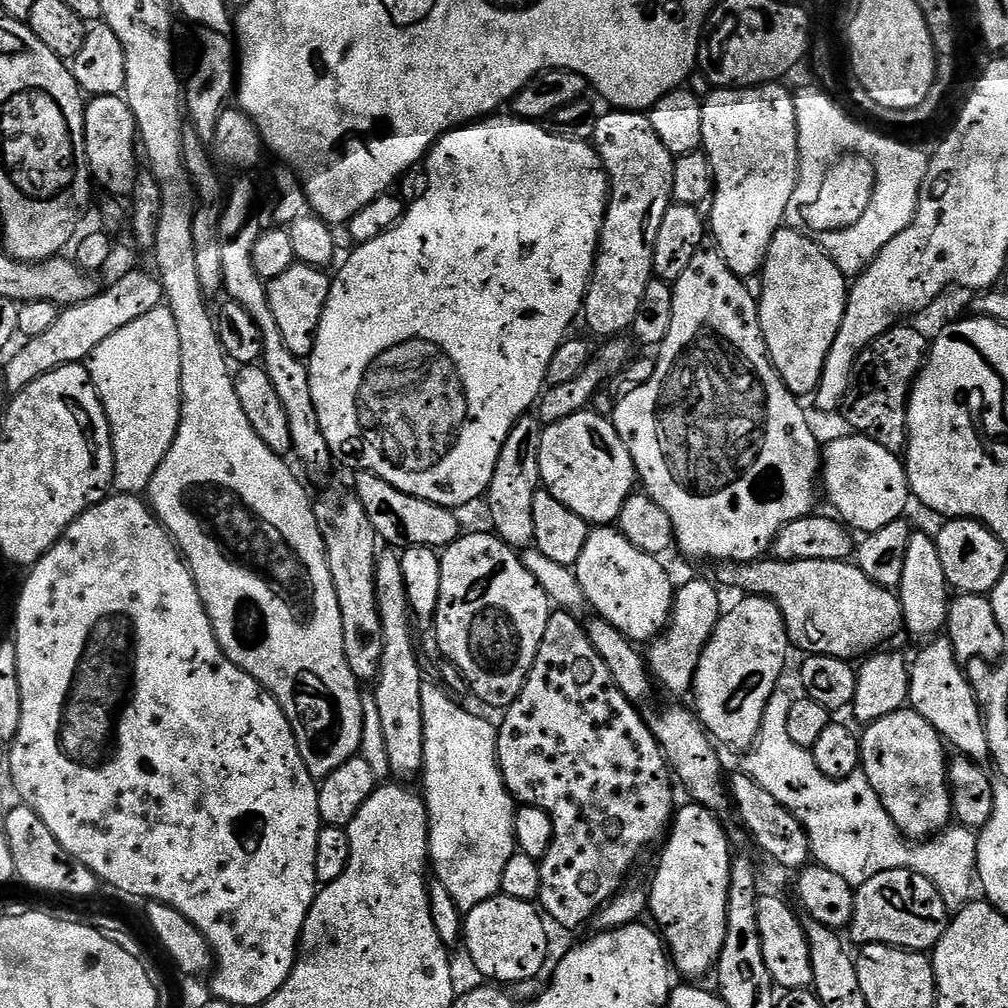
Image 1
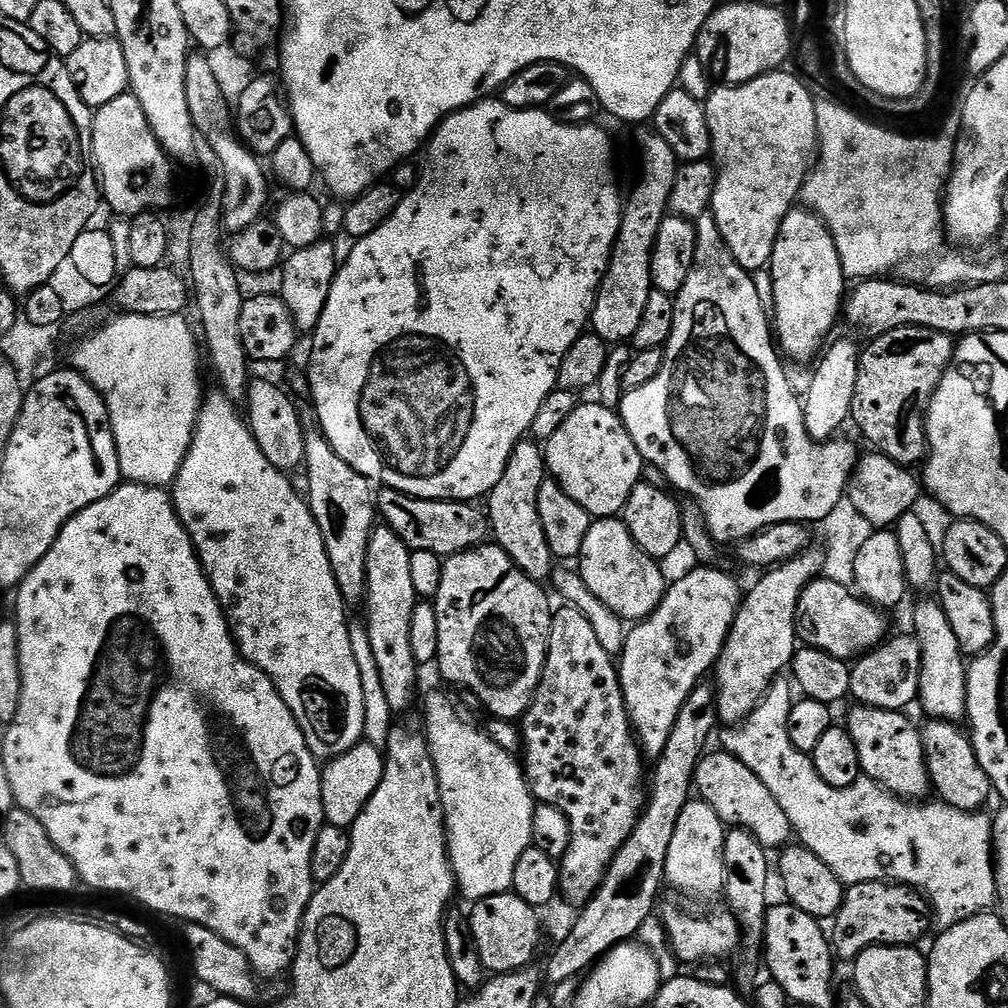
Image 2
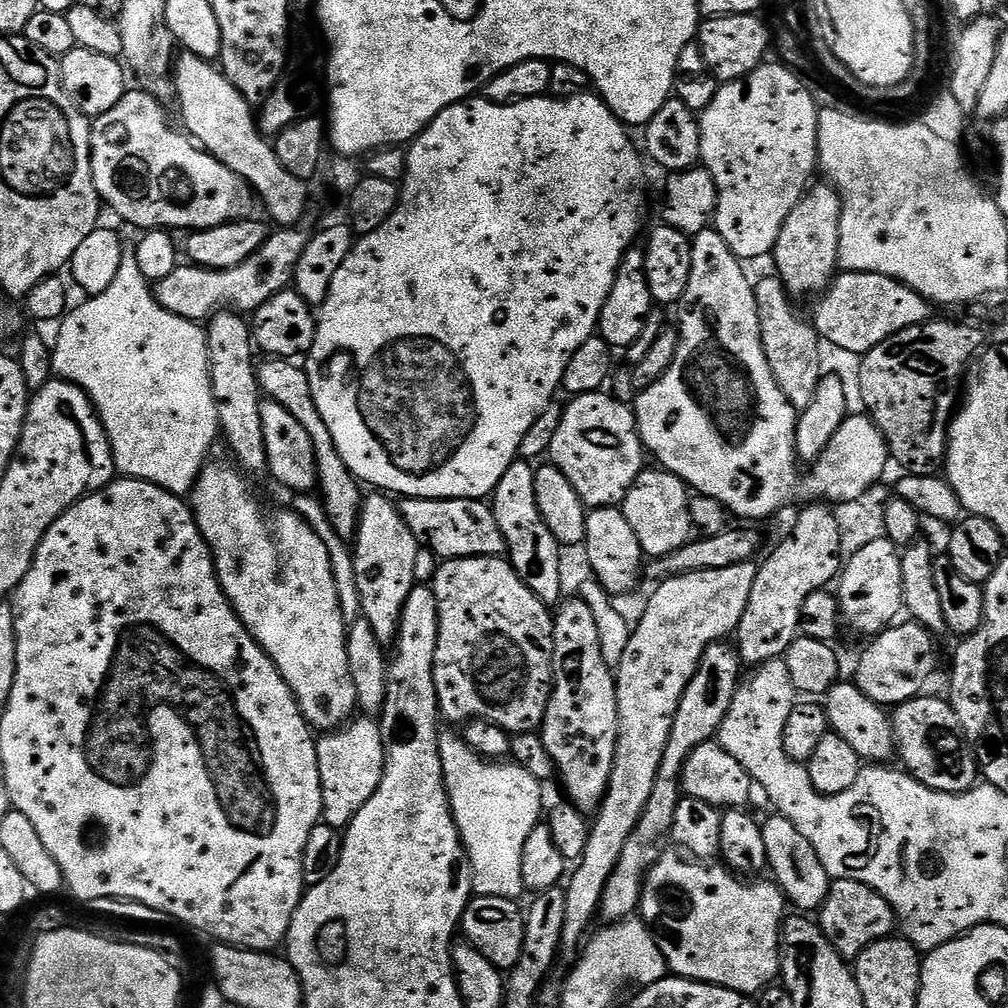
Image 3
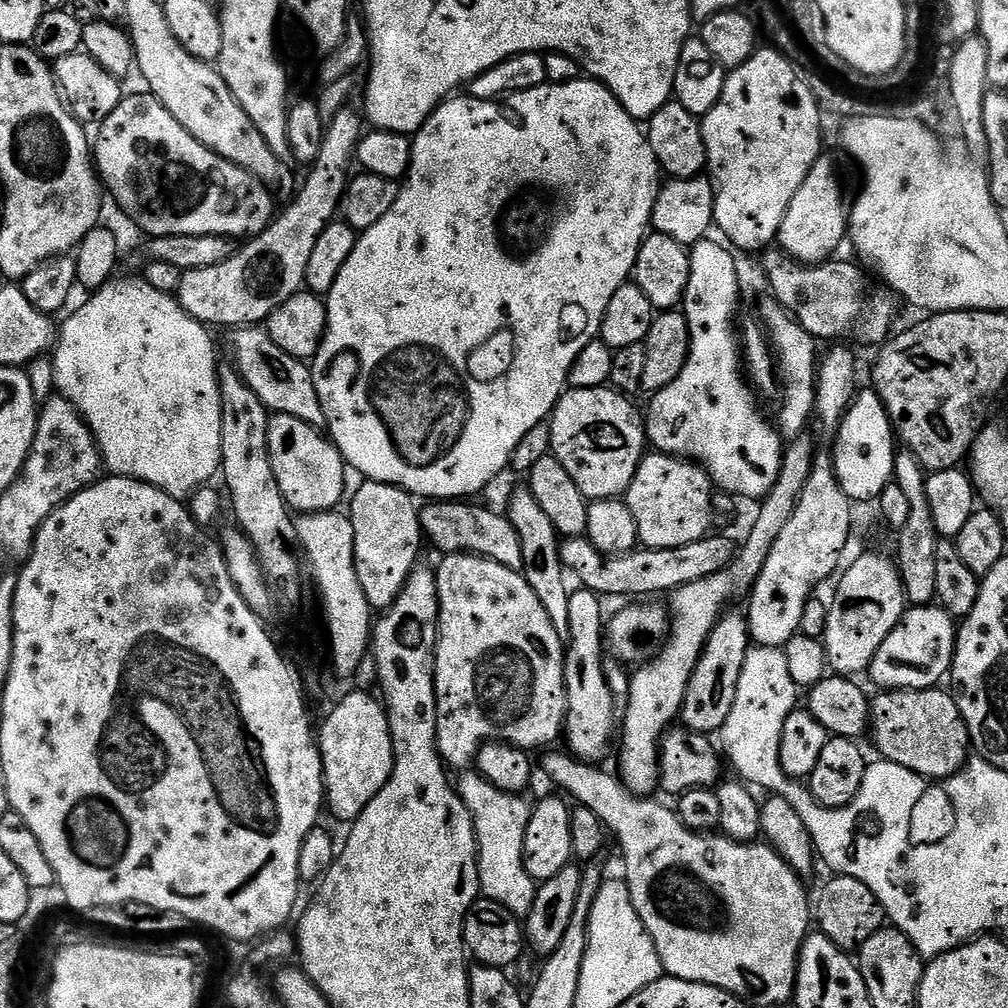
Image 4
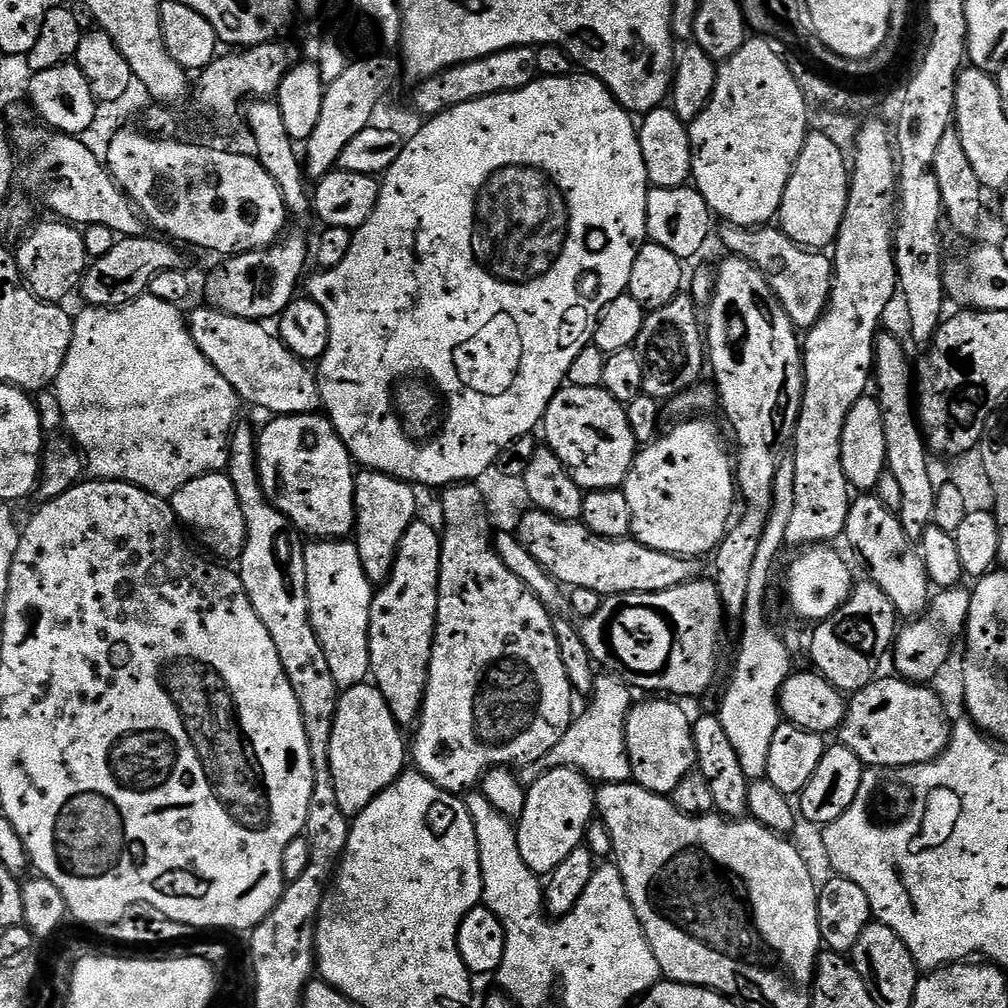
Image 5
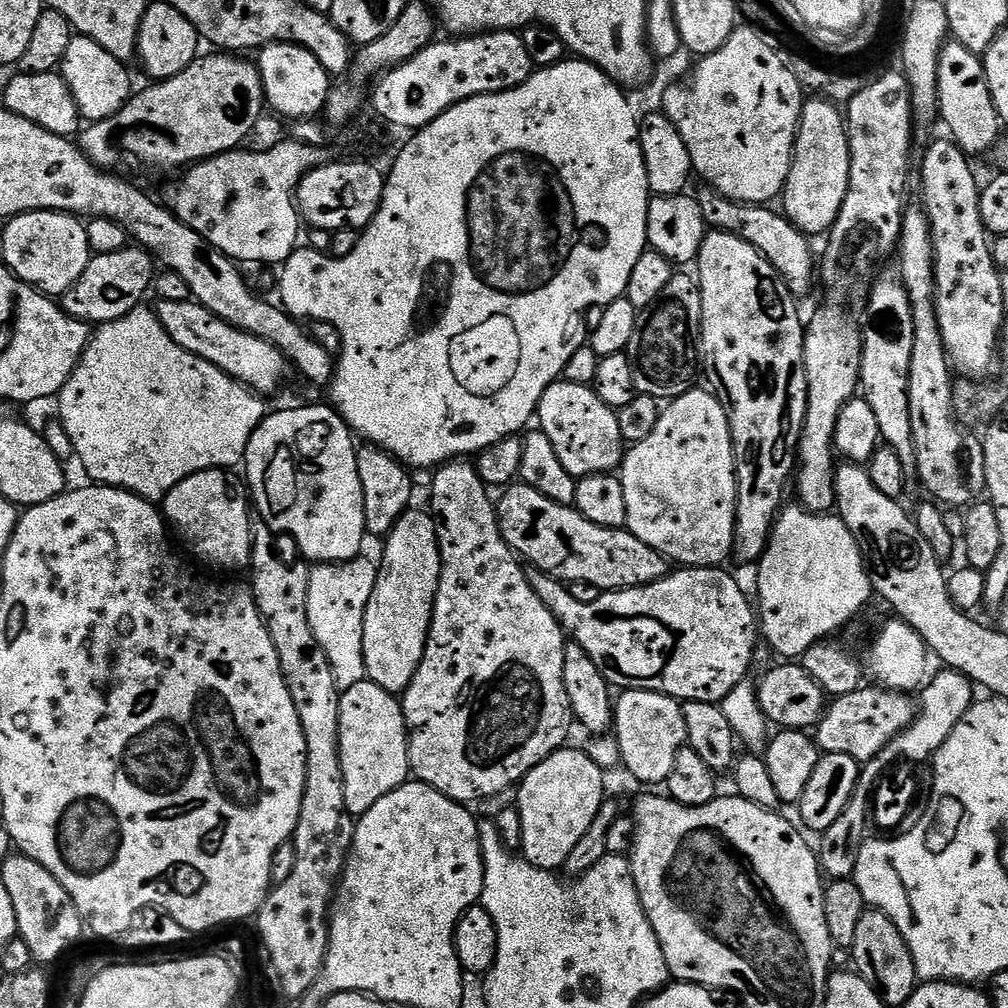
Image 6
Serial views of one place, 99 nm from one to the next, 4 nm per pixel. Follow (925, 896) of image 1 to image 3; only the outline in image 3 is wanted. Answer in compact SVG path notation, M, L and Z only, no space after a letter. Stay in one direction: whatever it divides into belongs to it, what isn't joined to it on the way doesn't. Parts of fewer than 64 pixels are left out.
M833 880L826 902L818 910L818 927L842 959L854 962L874 942L887 940L897 931L896 911L878 893L862 882Z

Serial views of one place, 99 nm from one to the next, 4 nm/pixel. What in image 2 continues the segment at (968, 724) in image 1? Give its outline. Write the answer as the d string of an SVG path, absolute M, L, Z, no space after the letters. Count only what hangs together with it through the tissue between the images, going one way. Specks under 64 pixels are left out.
M920 600L912 612L911 631L920 647L920 695L919 707L924 707L925 717L933 720L949 720L960 724L967 717L966 686L968 685L968 664L958 646L958 638L946 619L939 600Z

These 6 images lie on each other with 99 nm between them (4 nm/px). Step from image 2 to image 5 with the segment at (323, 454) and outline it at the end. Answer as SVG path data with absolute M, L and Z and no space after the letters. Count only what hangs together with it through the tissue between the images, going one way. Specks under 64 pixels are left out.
M211 306L196 308L187 313L188 329L204 357L209 360L230 382L230 386L236 391L241 401L257 404L260 408L277 408L280 414L316 414L321 411L320 391L316 385L316 373L305 361L297 358L290 349L281 342L279 335L267 332L263 323L246 318L231 316L225 312L218 311Z

